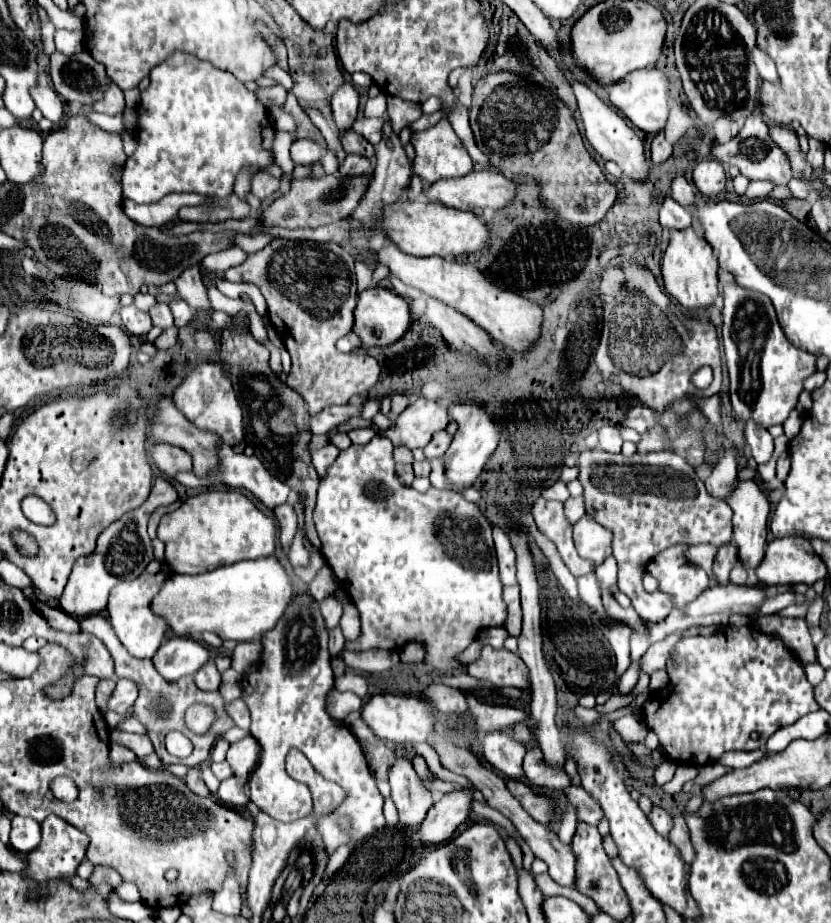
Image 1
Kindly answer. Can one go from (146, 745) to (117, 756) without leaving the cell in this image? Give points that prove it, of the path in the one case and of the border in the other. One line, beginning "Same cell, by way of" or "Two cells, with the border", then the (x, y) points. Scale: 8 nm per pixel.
Two cells, with the border (111, 743), (121, 744), (123, 747), (129, 748), (130, 750), (132, 750), (132, 752), (134, 752), (134, 754), (136, 754), (138, 760)

